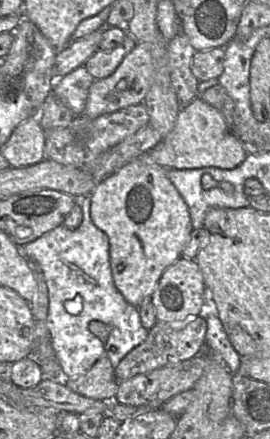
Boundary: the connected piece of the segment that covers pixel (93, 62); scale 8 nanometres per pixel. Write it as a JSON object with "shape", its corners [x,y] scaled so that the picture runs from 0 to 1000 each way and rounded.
{"shape":[[[470,73],[456,98],[411,116],[359,114],[315,144],[315,155],[356,182],[411,173],[456,134],[504,107],[504,91]]]}

